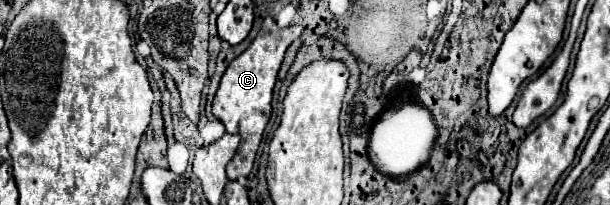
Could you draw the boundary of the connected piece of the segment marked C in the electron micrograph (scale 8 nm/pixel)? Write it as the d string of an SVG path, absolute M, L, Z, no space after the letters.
M267 16L263 20L263 26L259 30L259 34L255 36L255 40L249 44L249 48L245 52L241 52L225 70L221 84L217 88L217 94L213 98L213 116L225 124L225 130L229 134L239 134L241 136L241 146L237 148L235 156L231 158L231 162L227 164L227 180L239 180L239 178L247 178L251 168L253 168L253 160L255 160L255 152L261 144L261 136L263 130L271 118L271 98L273 98L273 86L277 82L277 72L279 66L283 62L283 54L289 48L289 44L299 38L299 34L303 32L303 26L293 24L287 28L279 28L277 22Z

